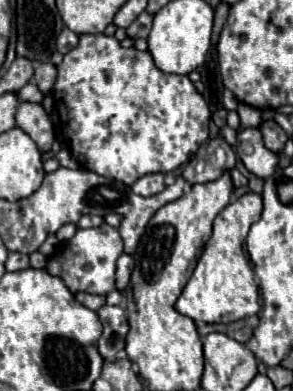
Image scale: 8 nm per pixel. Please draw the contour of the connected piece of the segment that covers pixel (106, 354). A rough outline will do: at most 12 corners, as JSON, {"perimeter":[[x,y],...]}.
{"perimeter":[[102,306],[100,356],[116,362],[126,346],[128,320],[122,306]]}

